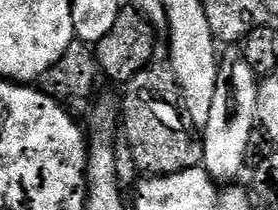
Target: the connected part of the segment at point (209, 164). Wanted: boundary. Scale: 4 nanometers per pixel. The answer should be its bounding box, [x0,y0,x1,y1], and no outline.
[203,48,259,180]

